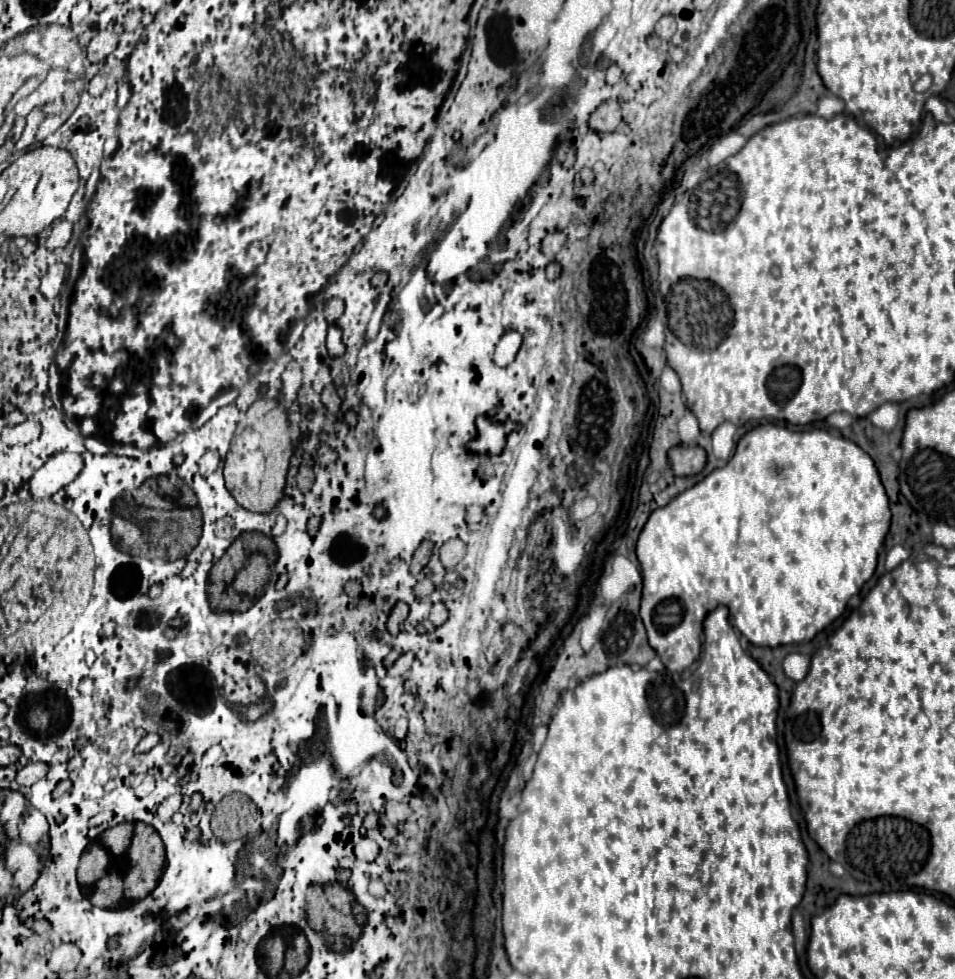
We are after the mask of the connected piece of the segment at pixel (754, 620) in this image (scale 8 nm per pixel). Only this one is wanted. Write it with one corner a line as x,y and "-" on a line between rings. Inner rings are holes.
771,423
751,429
739,439
735,455
725,467
711,471
703,481
679,493
665,507
655,509
649,515
639,535
637,557
639,557
641,573
643,573
643,599
641,599
639,615
645,623
649,645
657,651
659,659
669,671
683,673
689,665
695,663
695,659
701,653
701,631
703,631
701,623
705,615
715,609
715,605
725,605
729,609
731,625
737,627
753,645
777,647
777,645
787,645
787,643
811,641
819,631
823,631
829,623
833,623
845,611
847,601
853,595
857,595
861,585
869,581
869,577
873,575
879,549
889,531
889,523
891,523
891,513
889,513
887,493
881,485
873,459
859,445
855,445
853,441
845,437
835,437
825,429
791,431
787,427
777,427

